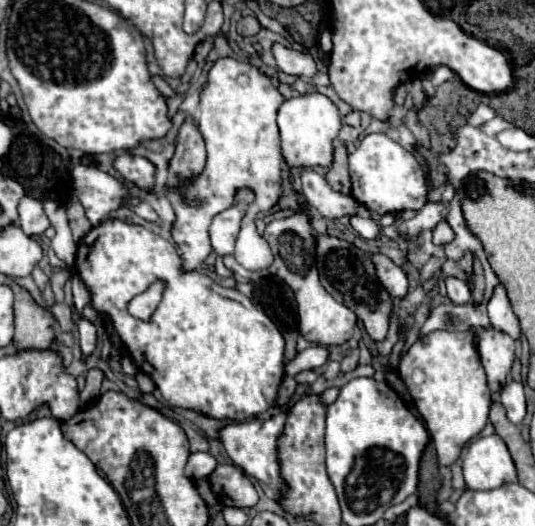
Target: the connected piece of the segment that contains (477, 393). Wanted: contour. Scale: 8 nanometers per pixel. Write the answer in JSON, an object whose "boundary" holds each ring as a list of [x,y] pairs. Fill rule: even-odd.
{"boundary":[[[430,332],[408,348],[408,352],[400,360],[398,374],[408,386],[416,408],[426,422],[426,428],[438,452],[438,464],[454,464],[464,444],[486,426],[492,404],[492,390],[478,356],[474,336],[470,332]],[[414,370],[422,370],[424,374],[424,380],[420,384],[414,382]]]}

